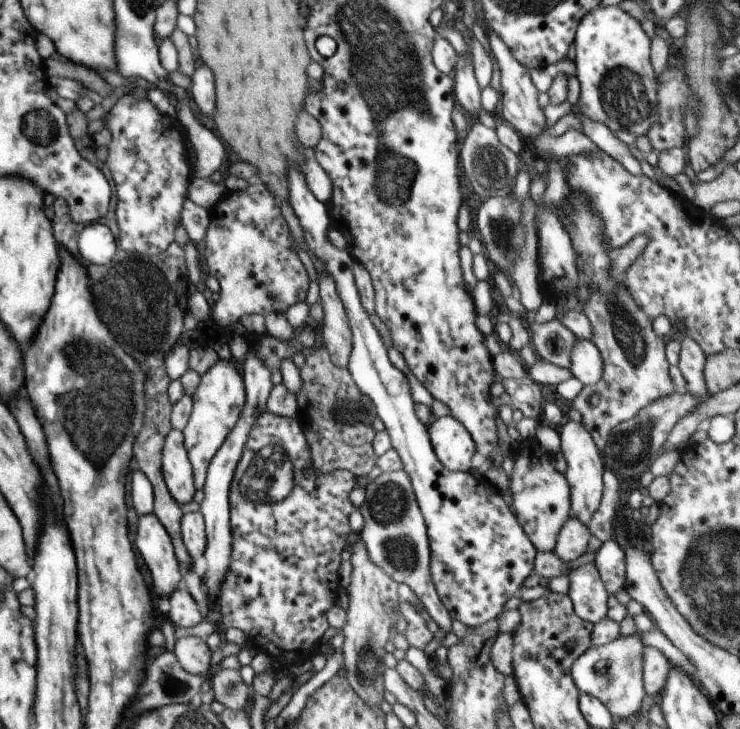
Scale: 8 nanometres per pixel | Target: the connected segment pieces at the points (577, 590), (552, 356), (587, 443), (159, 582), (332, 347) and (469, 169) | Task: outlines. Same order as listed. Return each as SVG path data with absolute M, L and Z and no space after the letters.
M594 563L574 569L569 575L570 587L568 596L573 602L575 613L593 625L606 617L612 602Z
M533 316L529 323L531 346L535 354L556 366L569 368L575 334L557 318L547 323L538 323Z
M565 419L561 438L561 452L567 461L565 475L570 485L571 516L588 526L593 514L598 510L603 497L603 474L606 468L603 458L598 451L592 435L583 427L582 423Z
M154 514L140 516L137 530L134 544L150 568L154 592L168 599L184 576L169 531Z
M319 276L319 298L323 306L323 322L321 336L323 347L327 348L331 359L339 367L349 365L353 347L352 331L342 299L338 294L334 279Z
M480 122L470 123L469 130L462 135L459 162L462 162L466 178L483 201L490 197L508 196L514 190L516 176L520 170L518 157L519 155L500 142L494 129L489 129Z

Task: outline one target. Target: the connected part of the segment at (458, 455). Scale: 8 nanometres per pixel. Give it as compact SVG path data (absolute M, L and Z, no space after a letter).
M451 414L437 417L428 426L431 445L438 460L452 472L471 470L472 456L477 451L468 429Z

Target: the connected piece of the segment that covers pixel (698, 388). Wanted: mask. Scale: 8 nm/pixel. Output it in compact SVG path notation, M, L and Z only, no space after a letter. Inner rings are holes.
M690 337L681 340L681 353L679 354L680 370L687 380L687 388L684 393L692 393L695 397L708 396L708 390L703 375L707 356L702 347Z

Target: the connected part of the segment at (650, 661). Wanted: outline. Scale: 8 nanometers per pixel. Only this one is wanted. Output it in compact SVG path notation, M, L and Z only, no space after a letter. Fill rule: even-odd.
M646 647L643 656L643 681L648 695L661 692L666 684L671 664L668 658L655 647Z

